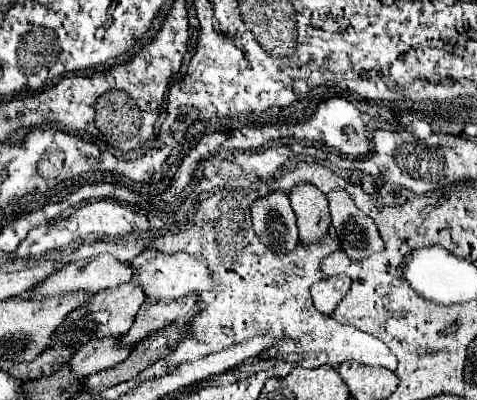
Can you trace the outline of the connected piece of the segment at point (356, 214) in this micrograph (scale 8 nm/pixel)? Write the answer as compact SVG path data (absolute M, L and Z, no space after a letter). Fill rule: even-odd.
M333 190L331 194L327 194L327 200L331 210L331 226L337 232L341 248L353 262L385 250L377 226L367 214L357 210L345 190Z

